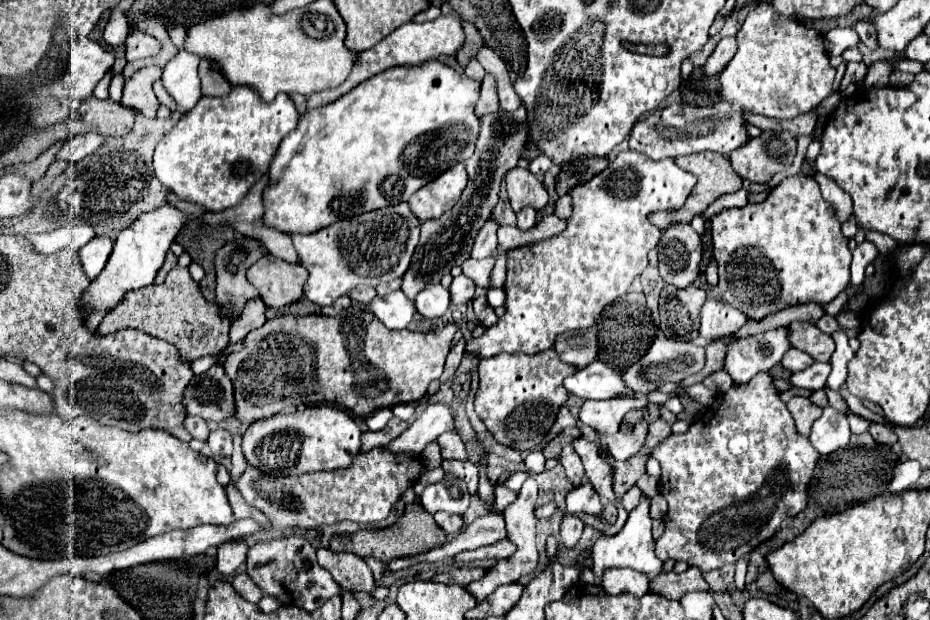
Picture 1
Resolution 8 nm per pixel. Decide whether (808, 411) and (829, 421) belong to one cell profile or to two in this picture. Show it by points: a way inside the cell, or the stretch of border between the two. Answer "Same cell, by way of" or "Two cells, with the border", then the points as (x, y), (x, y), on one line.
Two cells, with the border (809, 437), (809, 435), (811, 434), (812, 426), (814, 425), (814, 422), (818, 418), (820, 418), (821, 413), (823, 413), (823, 409)

